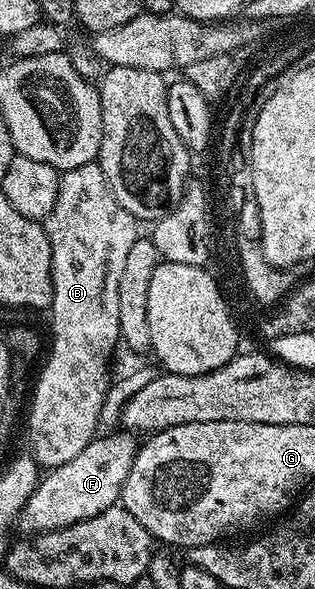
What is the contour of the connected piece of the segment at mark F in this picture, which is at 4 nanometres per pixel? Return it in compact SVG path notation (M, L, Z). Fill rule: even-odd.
M126 430L118 431L108 436L96 435L77 458L65 462L65 466L50 469L39 480L17 519L18 527L23 527L24 533L38 534L73 526L120 503L125 478L129 478L129 470L135 461L137 440Z

